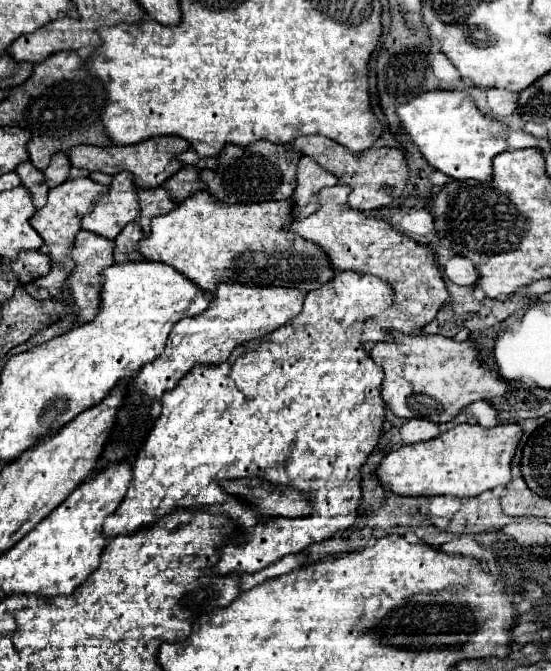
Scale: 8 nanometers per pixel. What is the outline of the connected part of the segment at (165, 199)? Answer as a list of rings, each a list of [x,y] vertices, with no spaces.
[[[162,186],[160,188],[152,188],[152,190],[138,190],[138,202],[140,202],[138,224],[140,224],[144,234],[150,232],[148,226],[150,226],[150,220],[154,216],[168,214],[176,206]]]

